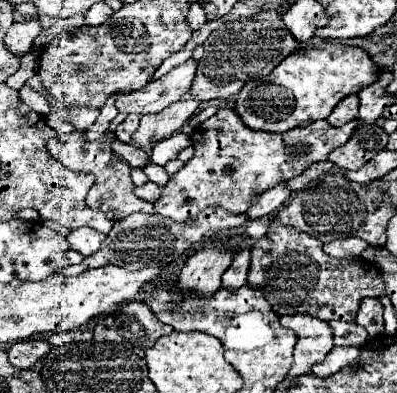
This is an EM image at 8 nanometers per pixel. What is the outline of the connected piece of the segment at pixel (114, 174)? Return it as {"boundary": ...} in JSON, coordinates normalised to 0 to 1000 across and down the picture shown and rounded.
{"boundary":[[[184,333],[179,344],[144,344],[144,349],[123,354],[118,379],[169,430],[239,445],[239,466],[219,491],[219,522],[234,532],[254,532],[280,562],[300,562],[300,557],[310,557],[340,537],[385,547],[390,527],[340,496],[340,471],[330,461],[330,425],[275,379],[275,364],[280,364],[275,344],[259,344],[254,354],[219,364],[209,354],[209,333]]]}

